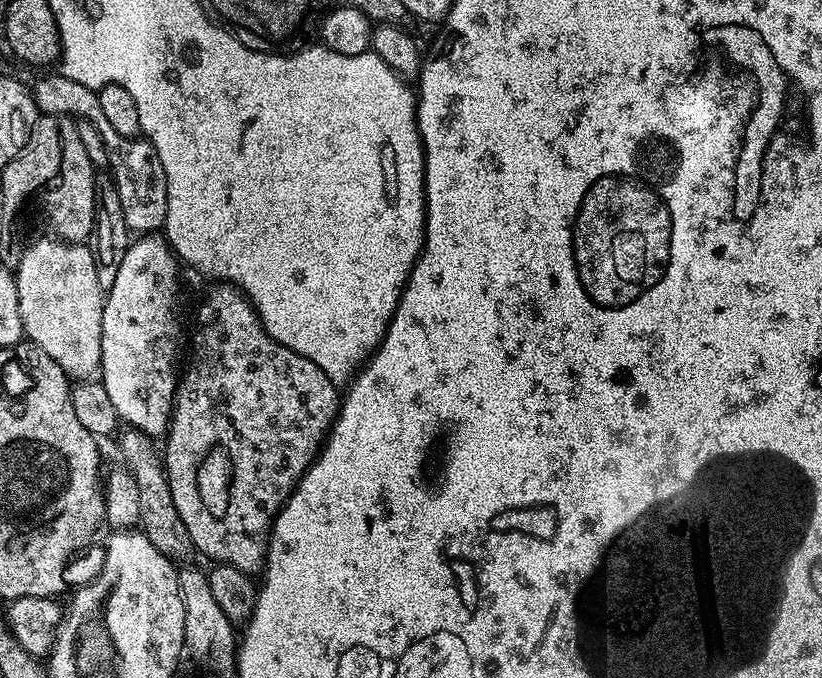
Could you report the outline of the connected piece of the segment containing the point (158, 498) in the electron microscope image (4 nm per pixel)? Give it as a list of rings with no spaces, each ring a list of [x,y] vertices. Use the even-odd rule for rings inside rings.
[[[129,427],[123,429],[117,435],[117,438],[118,450],[123,458],[121,461],[134,477],[135,482],[138,485],[139,527],[141,532],[143,532],[147,540],[151,542],[151,545],[168,559],[180,562],[180,559],[186,558],[190,554],[193,555],[194,549],[192,547],[192,539],[186,531],[185,523],[182,522],[182,518],[178,514],[177,507],[174,506],[173,496],[170,494],[168,478],[164,473],[163,463],[159,456],[157,447],[155,450],[153,446],[153,444],[155,444],[153,439],[145,435],[144,432],[140,432],[136,428]]]

